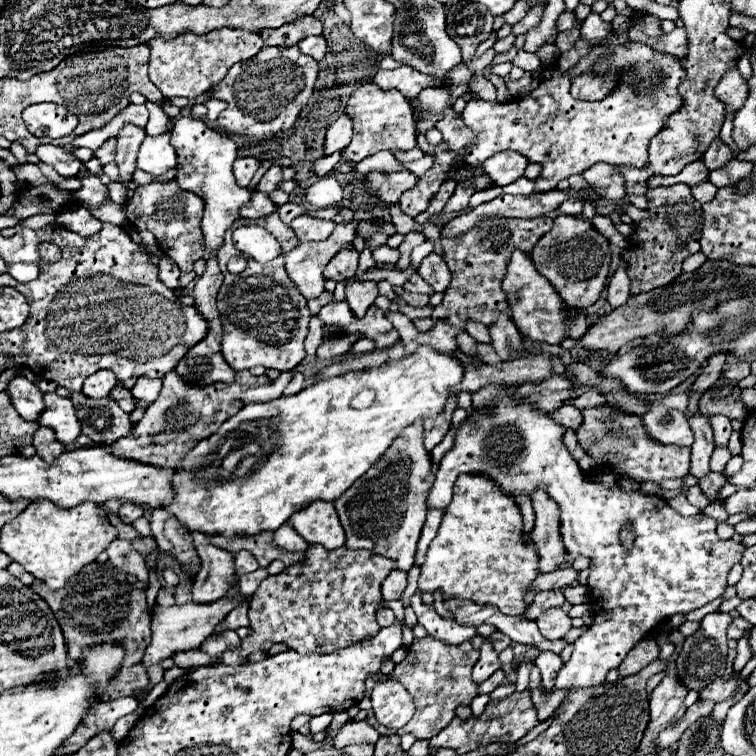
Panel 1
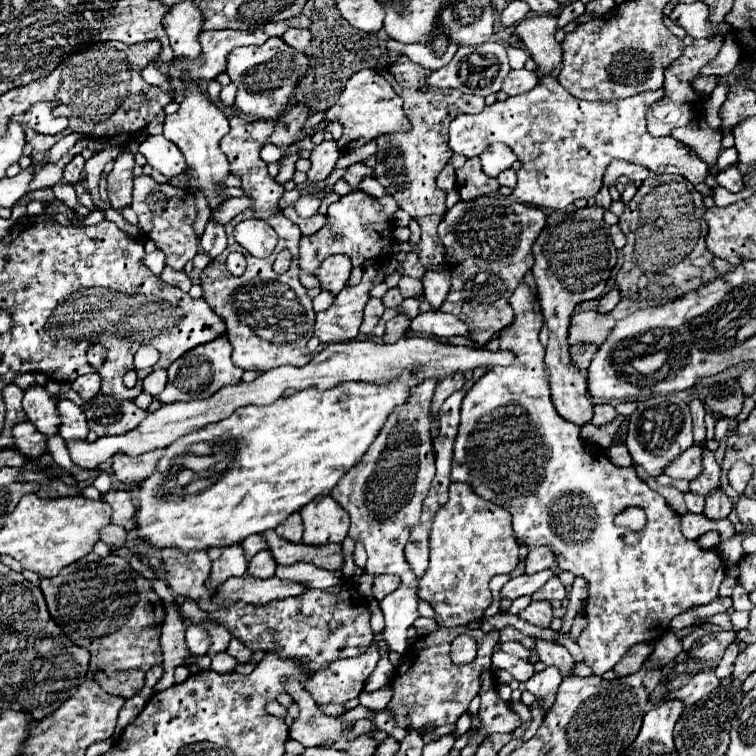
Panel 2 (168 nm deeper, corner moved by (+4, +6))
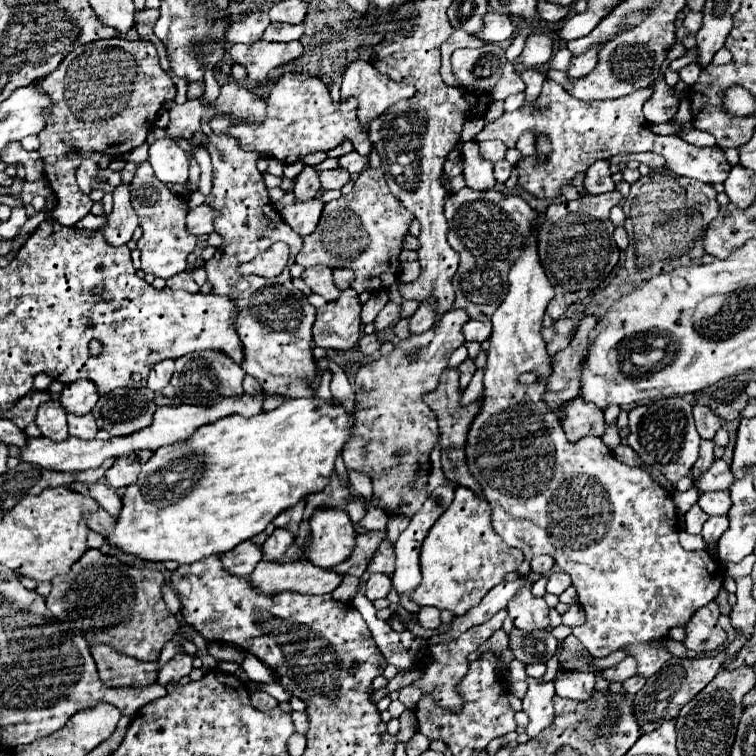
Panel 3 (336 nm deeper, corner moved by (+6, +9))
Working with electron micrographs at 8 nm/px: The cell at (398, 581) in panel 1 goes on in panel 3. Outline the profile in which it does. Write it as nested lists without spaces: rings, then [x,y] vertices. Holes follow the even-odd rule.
[[[372,573],[366,581],[366,597],[370,601],[376,601],[376,599],[382,599],[388,595],[388,589],[390,589],[390,577],[384,575],[384,573]]]

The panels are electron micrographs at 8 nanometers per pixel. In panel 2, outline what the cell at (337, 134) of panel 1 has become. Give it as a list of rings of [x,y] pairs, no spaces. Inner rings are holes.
[[[322,140],[322,144],[314,146],[310,162],[312,168],[308,170],[308,180],[310,182],[322,182],[330,176],[330,172],[336,166],[336,160],[340,156],[340,148],[336,140]]]

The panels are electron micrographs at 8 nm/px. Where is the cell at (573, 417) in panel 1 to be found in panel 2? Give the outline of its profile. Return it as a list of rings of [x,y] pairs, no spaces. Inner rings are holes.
[[[618,416],[616,422],[612,422],[612,424],[608,424],[608,426],[584,424],[584,426],[580,428],[580,434],[582,434],[582,438],[584,438],[586,442],[596,444],[596,446],[600,446],[600,448],[608,448],[608,446],[612,444],[612,438],[614,438],[618,426],[622,424],[622,420],[624,420],[624,416]]]

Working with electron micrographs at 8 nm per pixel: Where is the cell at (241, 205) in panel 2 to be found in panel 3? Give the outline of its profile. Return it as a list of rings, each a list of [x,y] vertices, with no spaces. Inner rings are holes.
[[[200,205],[196,209],[190,209],[188,211],[188,217],[186,217],[186,229],[188,233],[200,237],[204,233],[212,233],[214,231],[214,209],[208,207],[208,205]]]

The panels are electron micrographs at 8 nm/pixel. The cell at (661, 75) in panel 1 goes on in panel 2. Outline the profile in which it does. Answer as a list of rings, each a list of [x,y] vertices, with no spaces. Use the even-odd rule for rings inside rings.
[[[544,76],[536,84],[536,88],[532,88],[526,94],[510,96],[506,102],[494,102],[486,106],[480,114],[458,114],[450,122],[450,148],[456,154],[472,158],[472,156],[480,156],[492,142],[508,144],[516,152],[518,160],[522,162],[522,168],[518,170],[518,186],[514,188],[516,200],[530,206],[544,206],[552,210],[564,210],[578,198],[586,198],[586,200],[594,198],[602,186],[602,176],[608,166],[608,160],[612,158],[646,166],[656,174],[664,174],[664,172],[680,174],[692,184],[704,182],[708,174],[708,166],[702,160],[696,160],[696,154],[688,146],[684,146],[674,138],[652,138],[648,134],[646,110],[662,98],[664,98],[664,88],[648,90],[618,102],[586,102],[586,100],[574,98],[566,90],[560,90],[560,84],[554,84],[552,76]]]

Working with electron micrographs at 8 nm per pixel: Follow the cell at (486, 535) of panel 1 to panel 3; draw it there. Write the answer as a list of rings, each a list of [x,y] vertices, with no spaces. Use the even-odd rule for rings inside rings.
[[[466,487],[456,489],[452,505],[428,531],[420,551],[422,581],[410,593],[410,599],[418,605],[438,607],[440,611],[452,611],[464,615],[470,607],[478,605],[482,597],[502,583],[504,575],[516,571],[524,561],[522,551],[508,547],[492,529],[490,505]]]

